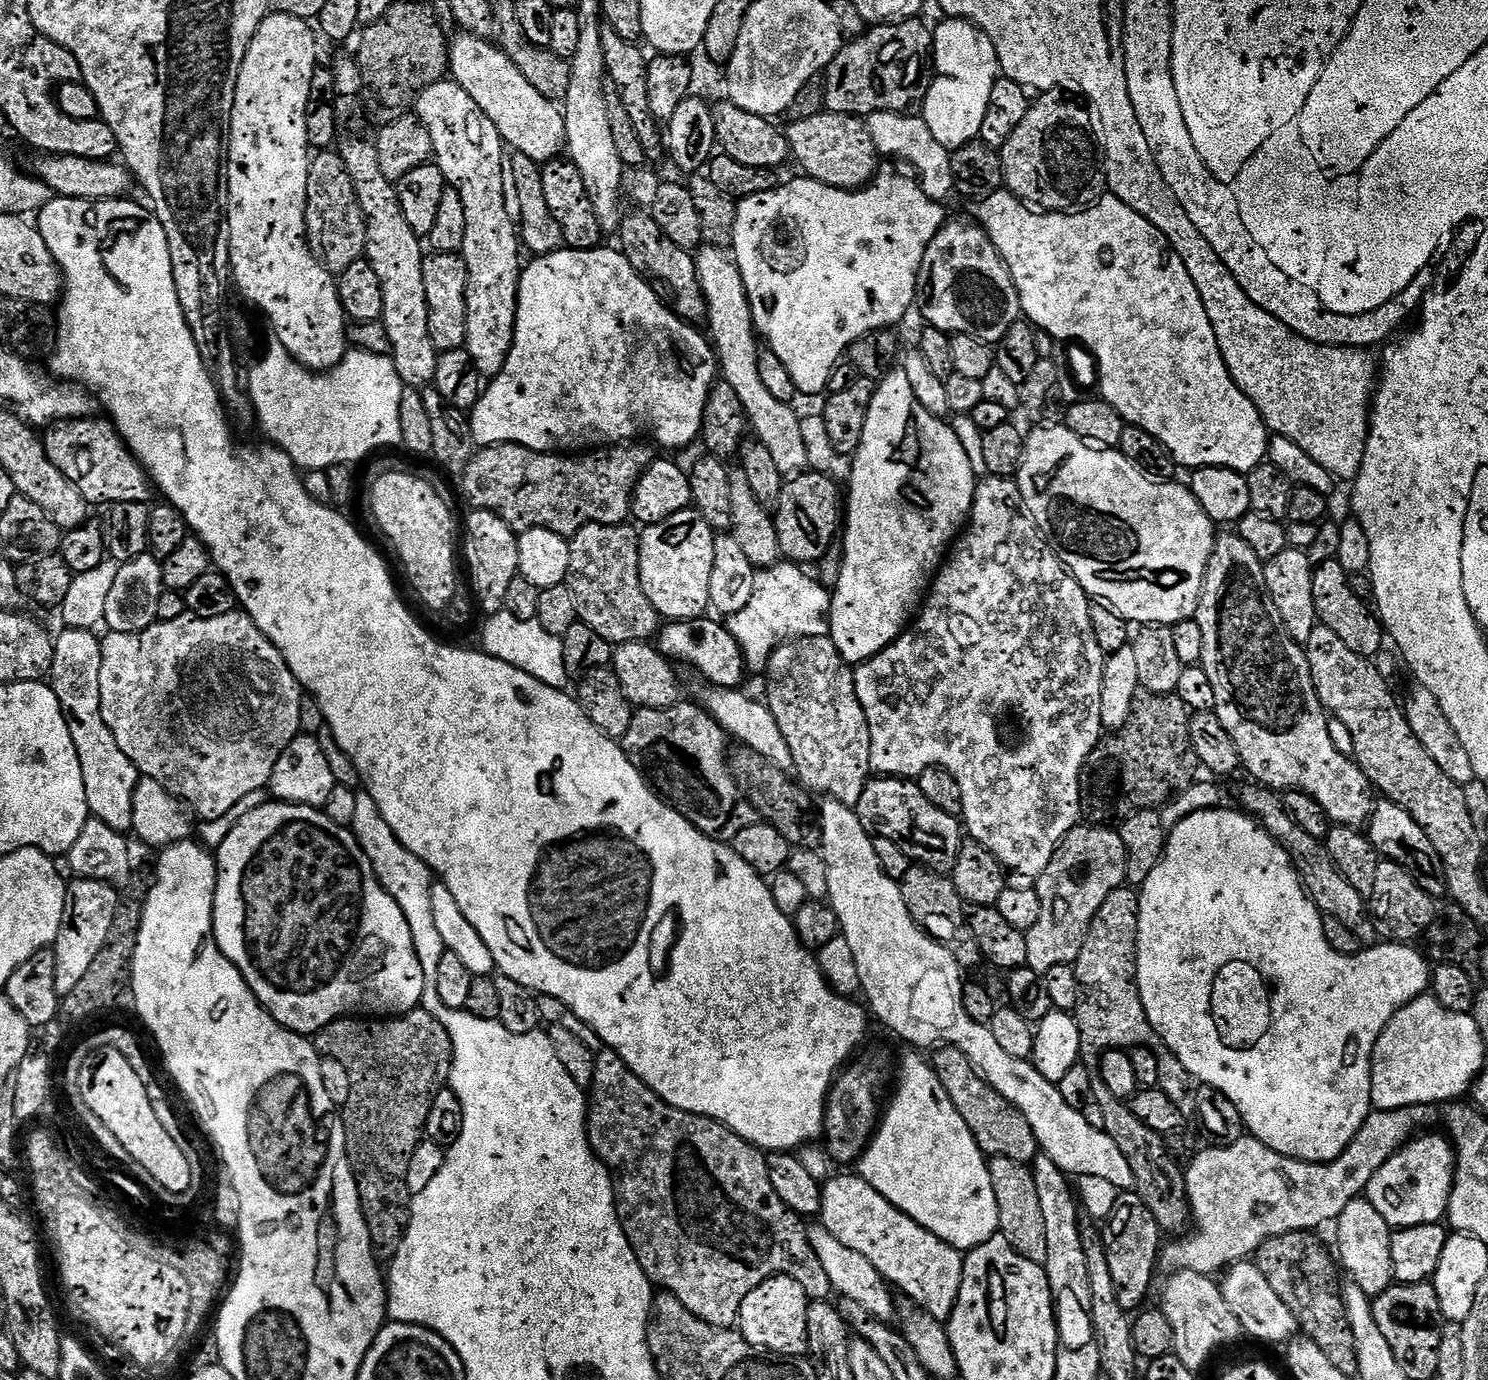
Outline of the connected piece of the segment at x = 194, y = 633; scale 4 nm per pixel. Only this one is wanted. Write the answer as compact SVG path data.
M237 610L230 614L222 614L222 618L198 618L191 614L185 614L182 618L174 618L174 622L159 622L152 624L146 630L134 634L122 634L109 631L101 639L102 646L102 674L100 685L102 686L102 718L106 718L106 726L110 726L110 734L114 734L114 742L122 746L122 754L134 762L136 771L141 777L158 782L168 792L172 792L180 800L186 801L192 811L201 821L207 822L214 818L222 818L230 810L240 808L247 796L260 792L272 783L274 766L278 758L290 746L290 742L296 736L301 735L299 715L302 714L302 702L305 693L286 658L272 645L258 630L258 626L248 617L247 612Z

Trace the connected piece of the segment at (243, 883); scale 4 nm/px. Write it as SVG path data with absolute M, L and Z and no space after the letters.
M271 803L264 804L261 808L252 808L249 812L245 811L240 821L223 836L215 853L218 871L216 893L212 903L212 935L216 937L216 944L222 950L224 957L244 975L244 981L259 998L260 1005L281 1026L292 1032L299 1032L301 1036L311 1037L326 1025L333 1024L335 1020L347 1017L349 1014L371 1014L376 1018L391 1018L421 1007L426 983L424 962L416 953L406 914L402 912L398 902L394 902L390 893L381 886L370 858L356 840L355 831L351 827L334 822L328 817L327 811L307 808L304 804Z

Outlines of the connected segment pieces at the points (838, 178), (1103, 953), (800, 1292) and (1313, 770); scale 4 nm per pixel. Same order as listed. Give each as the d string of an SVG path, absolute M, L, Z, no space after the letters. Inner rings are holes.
M822 111L806 120L789 123L785 129L789 151L809 179L824 185L858 190L873 181L880 158L870 138L867 123L857 116Z
M1121 886L1114 889L1109 898L1106 898L1106 902L1102 904L1098 914L1095 915L1091 922L1091 926L1088 928L1088 936L1083 942L1082 950L1079 952L1079 956L1074 963L1073 968L1075 970L1075 978L1078 980L1079 986L1079 1002L1074 1013L1074 1023L1077 1029L1078 1037L1078 1056L1081 1063L1094 1071L1099 1069L1099 1064L1103 1059L1104 1055L1113 1051L1114 1046L1117 1049L1124 1050L1127 1049L1130 1044L1152 1044L1157 1043L1158 1037L1156 1031L1153 1030L1153 1026L1149 1023L1146 1018L1145 1008L1142 1006L1141 992L1137 988L1136 982L1136 972L1137 972L1137 932L1138 932L1138 918L1137 914L1140 912L1140 899L1139 893L1128 886Z
M771 1276L766 1282L762 1282L754 1290L750 1290L750 1294L746 1294L746 1298L740 1307L740 1315L738 1317L738 1331L740 1335L745 1338L757 1348L764 1352L774 1352L777 1356L804 1356L808 1352L808 1328L807 1328L807 1312L809 1308L808 1295L804 1293L804 1288L792 1276Z
M1217 535L1216 545L1212 551L1212 557L1206 570L1204 579L1204 592L1200 595L1200 605L1196 608L1195 620L1198 626L1202 626L1202 667L1206 670L1206 675L1210 678L1210 683L1214 685L1214 702L1216 703L1215 715L1222 724L1222 730L1230 734L1234 746L1240 755L1240 763L1243 771L1248 771L1253 776L1257 785L1263 786L1269 790L1291 790L1294 792L1305 792L1329 818L1329 821L1335 822L1340 826L1364 826L1367 825L1374 807L1374 789L1369 774L1363 772L1352 760L1347 760L1343 756L1341 749L1334 742L1332 737L1333 725L1330 723L1330 717L1325 712L1322 702L1318 698L1318 690L1314 686L1314 678L1310 670L1308 653L1301 645L1297 644L1294 638L1287 632L1287 628L1282 620L1282 615L1274 606L1274 600L1271 597L1270 590L1267 589L1266 574L1264 573L1265 561L1260 560L1258 554L1248 545L1243 535L1224 536Z

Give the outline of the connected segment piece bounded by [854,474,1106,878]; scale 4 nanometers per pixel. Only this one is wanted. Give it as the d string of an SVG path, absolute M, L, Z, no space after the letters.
M988 474L977 483L966 531L955 541L954 548L955 551L947 557L946 563L933 579L930 591L923 601L922 611L915 617L911 627L873 660L855 669L858 702L862 702L870 730L872 772L884 778L908 778L925 772L928 768L945 768L947 772L954 774L954 778L958 778L958 787L962 789L962 824L967 835L990 850L990 854L994 854L996 861L1009 873L1017 872L1020 876L1039 878L1056 857L1069 832L1081 823L1082 777L1086 772L1084 763L1095 748L1097 751L1102 740L1102 690L1106 653L1098 646L1094 630L1090 626L1088 593L1049 548L1036 519L1024 506L1024 499L1015 479Z

